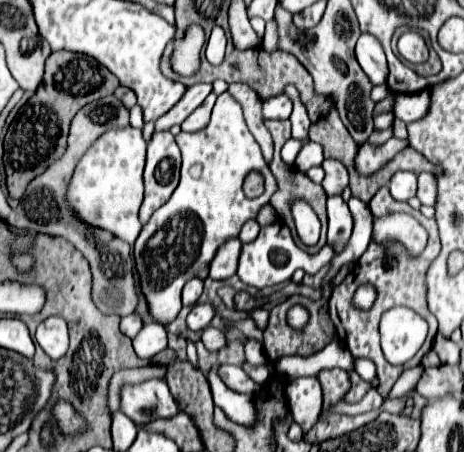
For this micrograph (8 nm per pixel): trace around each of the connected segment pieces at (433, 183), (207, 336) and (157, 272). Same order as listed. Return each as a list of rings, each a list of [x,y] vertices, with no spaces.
[[[434,173],[418,175],[418,199],[422,205],[436,205],[438,199],[438,179]]]
[[[208,327],[202,331],[202,343],[206,345],[206,349],[212,349],[212,351],[218,351],[220,347],[226,345],[226,337],[222,331],[214,329],[214,327]]]
[[[228,91],[218,97],[208,127],[196,133],[182,131],[176,143],[182,151],[180,183],[170,201],[142,227],[134,245],[142,293],[148,299],[150,313],[162,325],[176,319],[186,281],[194,277],[206,279],[216,251],[228,239],[238,237],[242,225],[256,219],[258,211],[270,201],[272,193],[268,191],[256,199],[248,199],[242,191],[244,177],[250,171],[260,171],[266,181],[276,181],[262,157],[260,145],[246,127],[240,103]]]

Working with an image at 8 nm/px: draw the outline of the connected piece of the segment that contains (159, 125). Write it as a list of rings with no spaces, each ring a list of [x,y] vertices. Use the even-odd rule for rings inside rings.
[[[206,83],[188,87],[186,95],[184,95],[166,115],[162,115],[162,117],[156,121],[156,129],[158,129],[158,131],[168,131],[172,125],[180,125],[180,123],[208,97],[208,93],[212,93],[212,87],[206,85]]]

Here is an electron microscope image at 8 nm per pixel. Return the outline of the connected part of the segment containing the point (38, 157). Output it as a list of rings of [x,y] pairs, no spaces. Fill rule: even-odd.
[[[56,51],[48,57],[40,89],[20,109],[16,121],[8,127],[4,137],[4,167],[10,197],[22,197],[28,183],[42,175],[54,161],[58,161],[66,153],[70,123],[74,115],[84,105],[112,95],[116,87],[120,87],[116,75],[90,55]]]

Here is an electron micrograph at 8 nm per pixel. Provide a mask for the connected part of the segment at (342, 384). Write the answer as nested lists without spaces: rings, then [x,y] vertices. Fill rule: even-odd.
[[[324,369],[318,373],[318,379],[322,381],[324,389],[324,411],[322,417],[326,419],[330,413],[330,407],[344,399],[344,395],[350,391],[350,375],[344,369]]]

